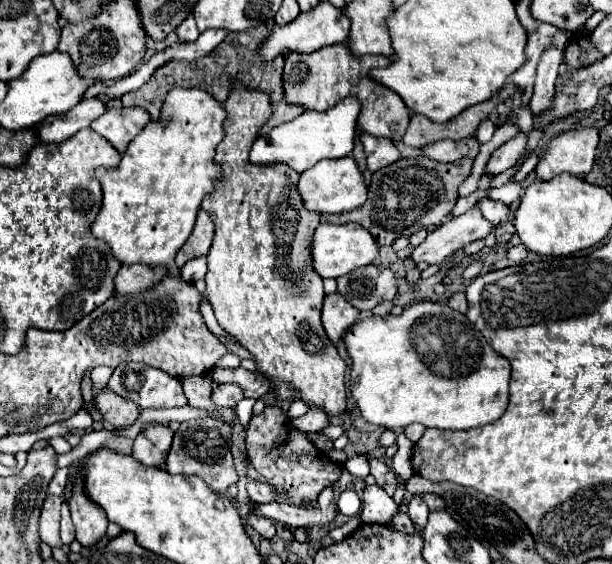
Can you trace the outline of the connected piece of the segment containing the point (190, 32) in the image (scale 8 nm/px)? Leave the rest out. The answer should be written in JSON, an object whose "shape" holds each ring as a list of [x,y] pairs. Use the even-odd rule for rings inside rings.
{"shape":[[[187,16],[187,18],[177,26],[175,34],[177,34],[177,40],[179,40],[179,42],[193,42],[193,40],[197,40],[199,30],[197,30],[195,18],[193,18],[193,16]]]}

